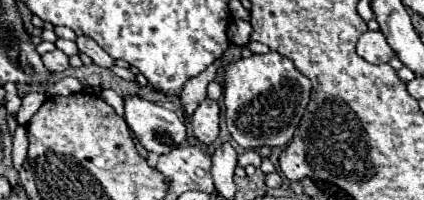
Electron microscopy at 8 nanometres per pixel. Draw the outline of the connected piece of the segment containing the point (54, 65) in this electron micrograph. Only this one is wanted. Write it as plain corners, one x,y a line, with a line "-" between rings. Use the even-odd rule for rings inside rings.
61,49
45,53
42,56
42,62
50,72
65,71
69,67
69,57

